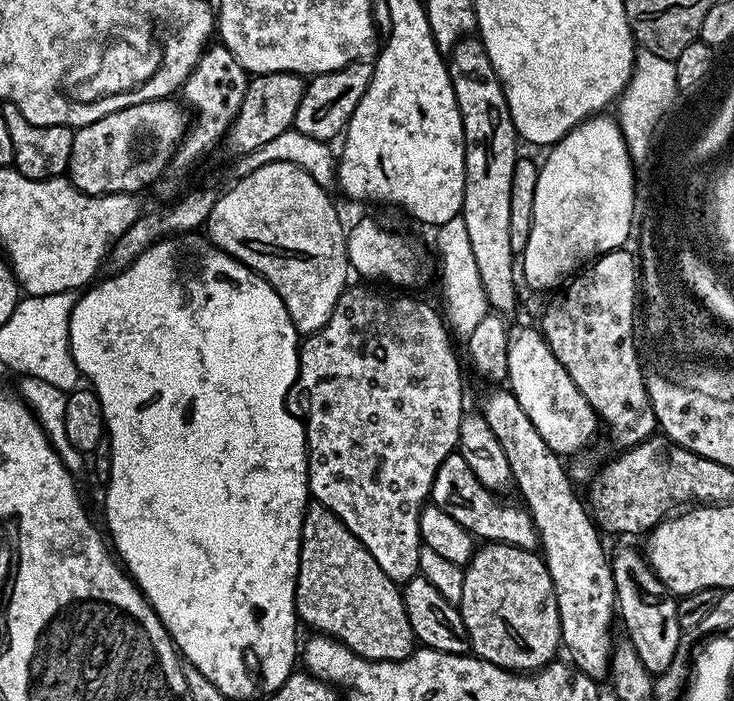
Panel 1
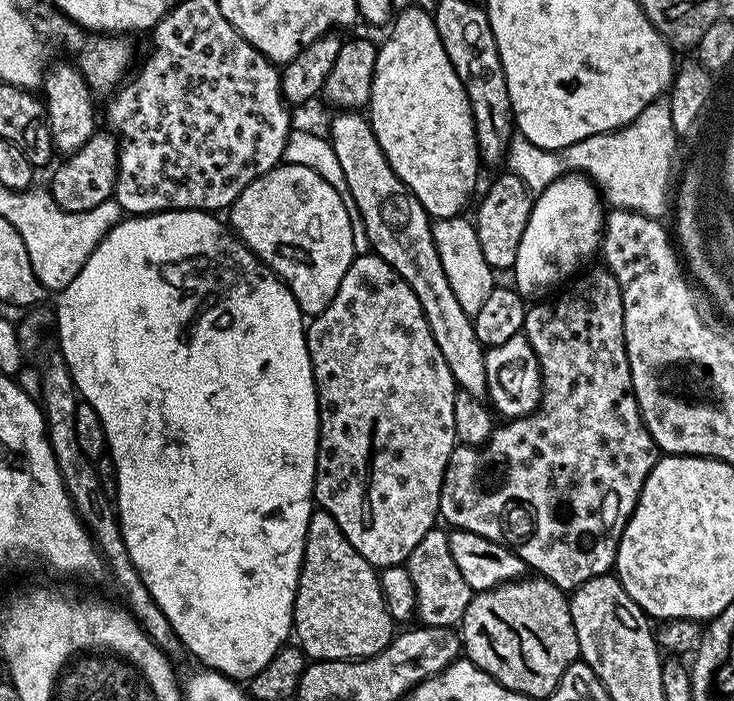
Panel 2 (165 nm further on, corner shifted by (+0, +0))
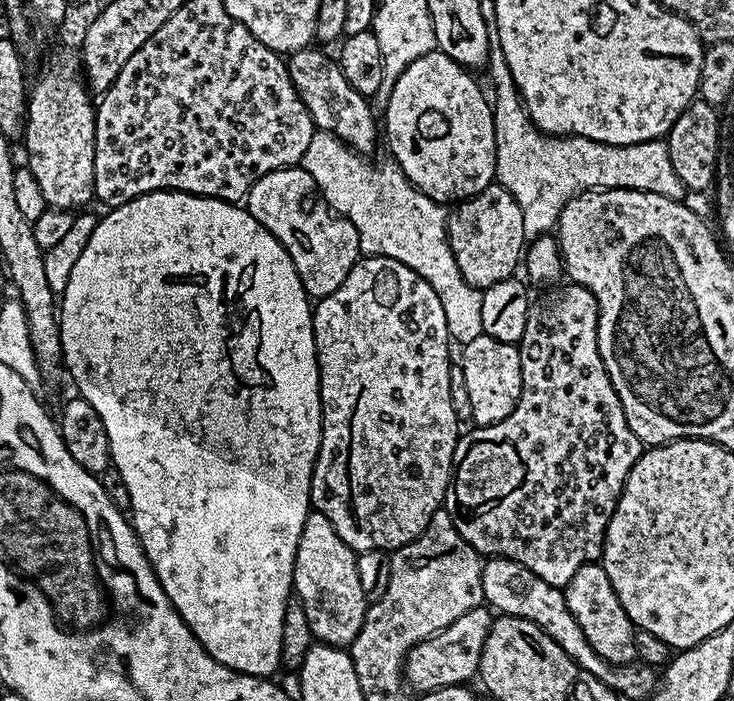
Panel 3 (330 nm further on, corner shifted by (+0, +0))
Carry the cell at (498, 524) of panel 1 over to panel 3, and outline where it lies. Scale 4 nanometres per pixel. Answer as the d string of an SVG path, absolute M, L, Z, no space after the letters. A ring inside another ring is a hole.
M561 283L547 289L545 296L531 301L526 314L526 330L522 330L522 338L518 345L522 362L522 390L516 408L502 422L473 427L473 432L465 431L456 442L452 459L452 479L448 482L448 492L444 495L443 511L450 514L458 534L466 538L466 542L481 557L501 556L507 560L526 566L526 570L534 570L542 582L550 582L552 588L563 590L578 574L578 570L587 564L597 563L604 550L604 535L608 529L610 518L616 509L616 503L624 489L626 478L638 462L642 445L640 439L630 430L630 422L626 422L626 414L622 410L622 402L618 402L618 394L610 382L610 374L606 374L606 366L602 362L602 354L598 354L598 306L594 294L580 284Z

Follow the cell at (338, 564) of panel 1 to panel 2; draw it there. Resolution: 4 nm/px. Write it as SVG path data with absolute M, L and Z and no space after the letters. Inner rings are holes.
M313 511L304 543L304 561L300 567L300 577L296 587L296 601L292 607L294 640L309 661L313 660L360 660L363 656L373 656L391 642L394 635L394 621L386 610L382 598L382 586L377 569L340 533L338 522L329 512Z

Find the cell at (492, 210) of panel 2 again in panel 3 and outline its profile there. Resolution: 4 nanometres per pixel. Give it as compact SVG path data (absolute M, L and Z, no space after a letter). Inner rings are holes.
M494 182L478 195L459 201L448 212L448 241L466 283L481 290L494 286L521 267L526 251L522 210L518 210L518 202L514 202L512 195Z

